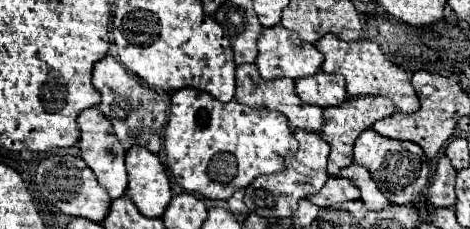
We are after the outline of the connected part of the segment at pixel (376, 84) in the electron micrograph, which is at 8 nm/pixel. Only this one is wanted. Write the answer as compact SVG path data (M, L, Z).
M325 35L321 41L315 43L315 47L325 55L325 61L321 65L323 71L327 73L335 73L335 75L343 75L345 83L347 83L347 95L349 97L357 97L357 95L381 95L381 97L389 97L395 107L403 113L415 113L419 109L419 97L415 93L415 89L411 87L411 81L407 77L407 73L391 63L379 49L377 43L373 41L341 41L333 35Z

